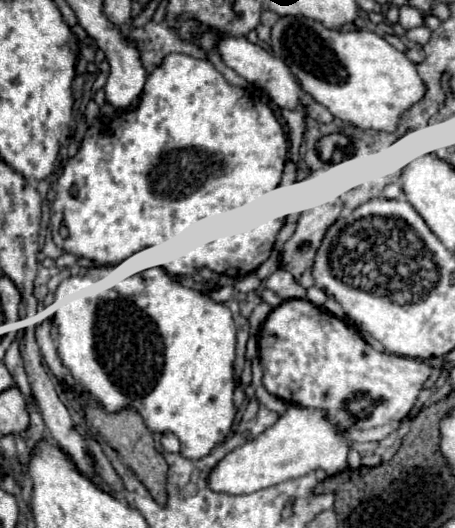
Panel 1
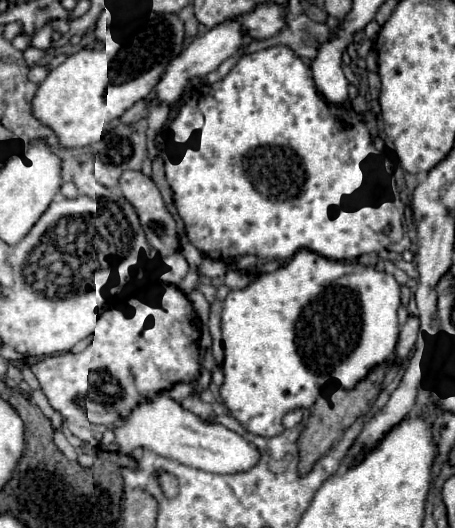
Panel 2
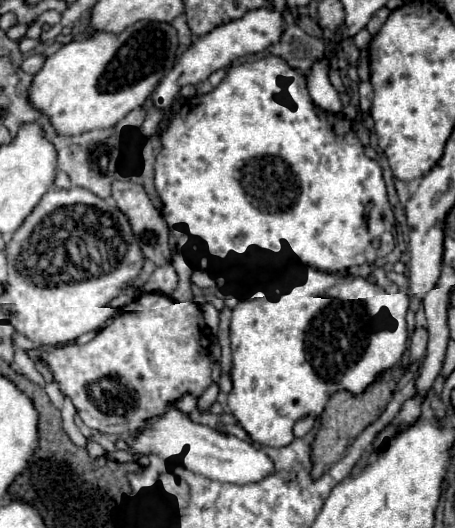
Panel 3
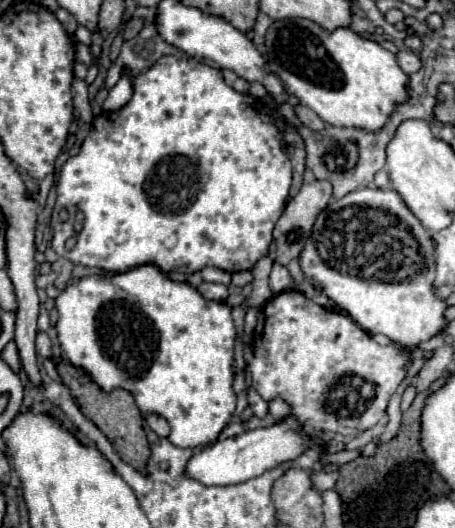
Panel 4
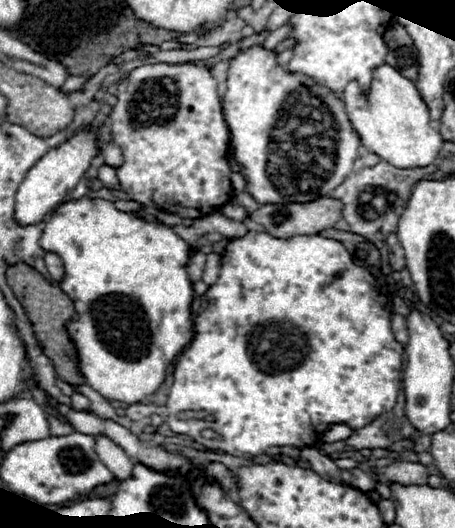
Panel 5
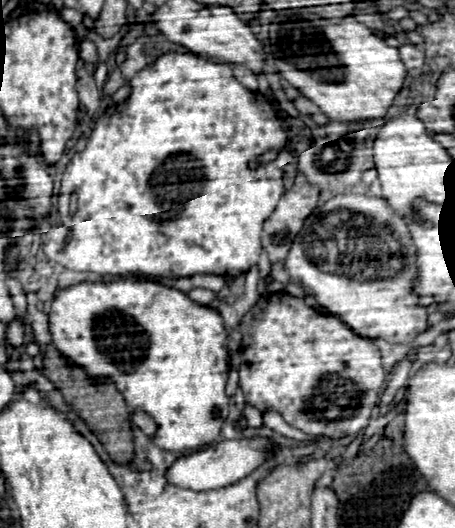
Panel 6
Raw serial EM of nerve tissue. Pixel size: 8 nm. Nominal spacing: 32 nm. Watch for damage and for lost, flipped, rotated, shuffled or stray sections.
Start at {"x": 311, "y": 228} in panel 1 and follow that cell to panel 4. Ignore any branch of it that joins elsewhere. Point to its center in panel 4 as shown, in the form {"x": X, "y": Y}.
{"x": 294, "y": 225}

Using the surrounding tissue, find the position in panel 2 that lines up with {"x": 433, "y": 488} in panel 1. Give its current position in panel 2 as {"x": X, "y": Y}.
{"x": 25, "y": 489}

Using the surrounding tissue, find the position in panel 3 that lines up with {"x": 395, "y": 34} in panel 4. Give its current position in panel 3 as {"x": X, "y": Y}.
{"x": 50, "y": 35}

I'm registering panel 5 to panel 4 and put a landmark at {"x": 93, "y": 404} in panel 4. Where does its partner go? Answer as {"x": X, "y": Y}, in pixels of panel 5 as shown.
{"x": 46, "y": 330}

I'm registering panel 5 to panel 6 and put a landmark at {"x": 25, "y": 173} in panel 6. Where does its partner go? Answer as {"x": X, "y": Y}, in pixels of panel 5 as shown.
{"x": 224, "y": 491}

